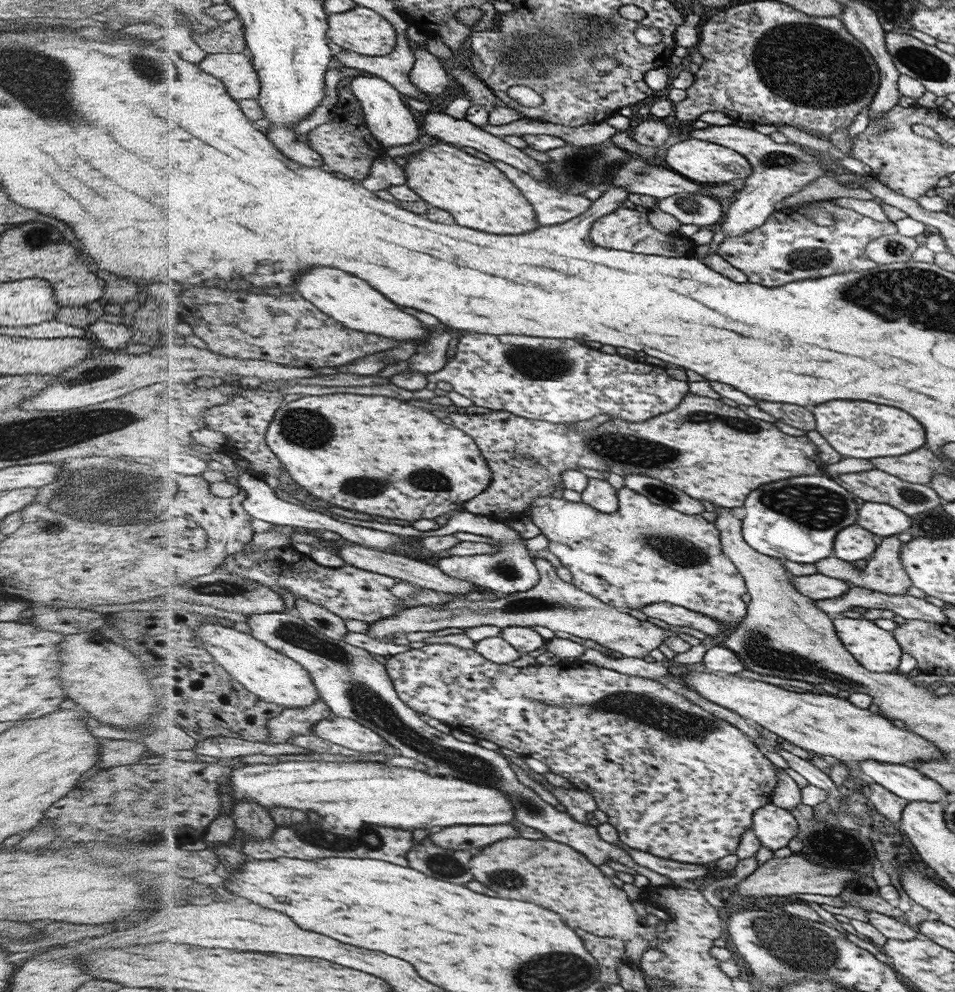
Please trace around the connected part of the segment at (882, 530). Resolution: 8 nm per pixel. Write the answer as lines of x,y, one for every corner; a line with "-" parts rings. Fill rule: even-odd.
865,502
861,504
858,523
884,538
907,532
912,526
912,518
890,504

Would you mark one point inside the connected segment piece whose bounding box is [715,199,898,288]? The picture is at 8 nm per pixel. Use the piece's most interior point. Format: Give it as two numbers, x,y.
788,247

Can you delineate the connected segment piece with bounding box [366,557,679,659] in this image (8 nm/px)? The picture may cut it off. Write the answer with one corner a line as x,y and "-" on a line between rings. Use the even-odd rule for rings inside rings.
535,557
533,562
539,570
539,581
532,588
526,589
522,592
515,592
512,594
502,595
497,600
485,600
481,597
472,596
468,599
454,599
446,604
436,606
417,606
406,608
400,611
396,617
386,618
376,623
370,624
370,631
366,634
377,640
384,640
387,636
400,633
406,634
408,632
436,632
436,630
444,630
444,628
472,628
473,626
499,626
501,629
507,626
546,626
553,632
568,632
586,640
594,640
602,646
606,646
610,650
615,650
624,657
640,658
642,659
652,650
656,650
660,644
671,636
678,637
678,631
674,632
672,629
666,630
658,627
652,622
637,620
629,613
620,612
611,604
606,604
598,600
595,596
576,588
572,583
564,582
556,575
556,568
546,559

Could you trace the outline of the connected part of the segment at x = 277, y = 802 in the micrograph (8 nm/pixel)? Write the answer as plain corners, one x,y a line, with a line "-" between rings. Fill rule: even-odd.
298,762
247,764
232,771
236,802
254,798
266,808
288,806
322,816
362,816
364,822
392,828
434,828
454,824
506,824
514,820
512,804
500,792
472,782
428,776
412,768
388,768
364,762

